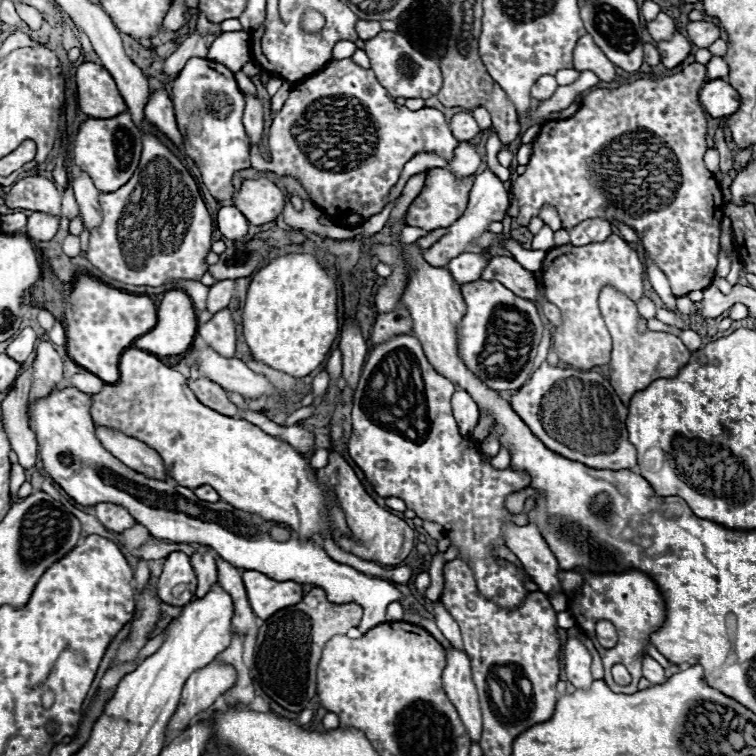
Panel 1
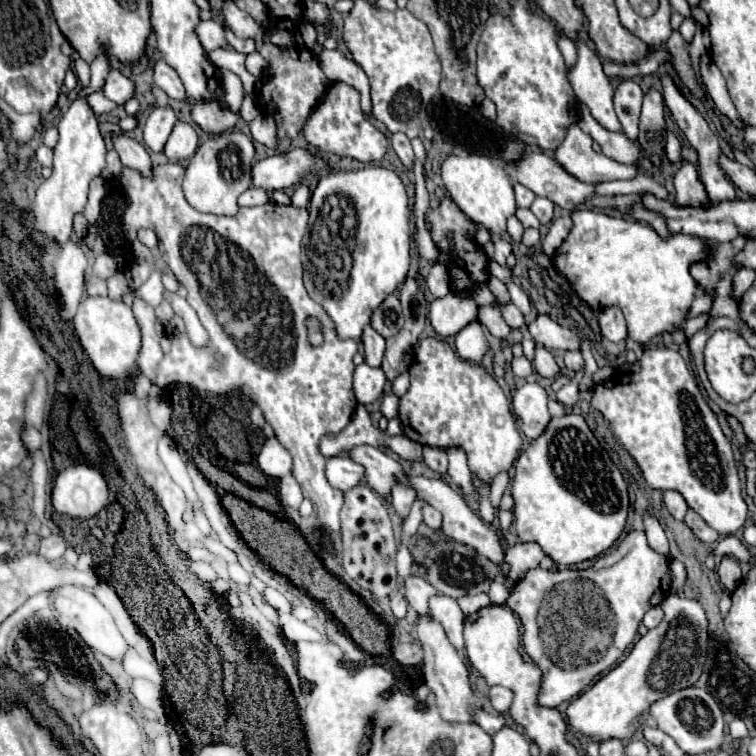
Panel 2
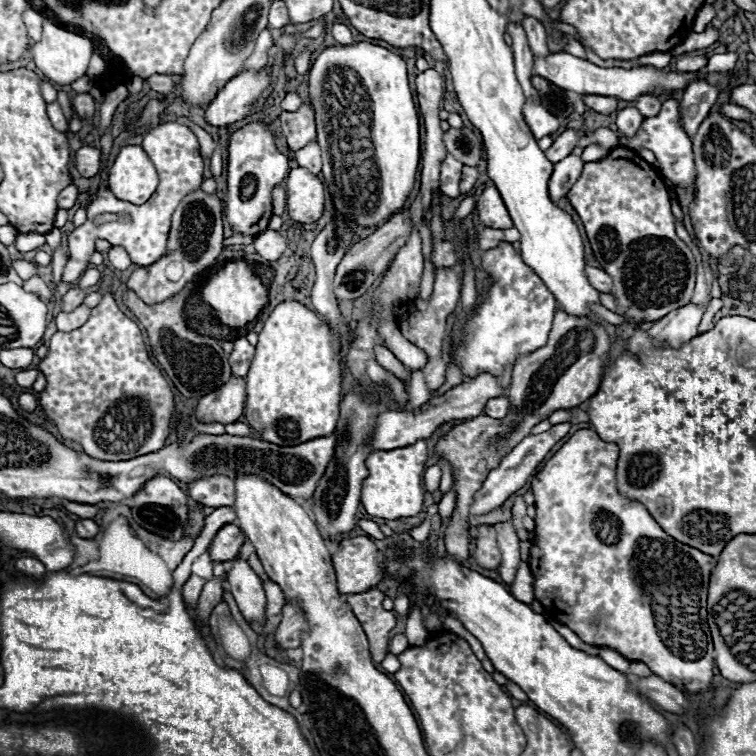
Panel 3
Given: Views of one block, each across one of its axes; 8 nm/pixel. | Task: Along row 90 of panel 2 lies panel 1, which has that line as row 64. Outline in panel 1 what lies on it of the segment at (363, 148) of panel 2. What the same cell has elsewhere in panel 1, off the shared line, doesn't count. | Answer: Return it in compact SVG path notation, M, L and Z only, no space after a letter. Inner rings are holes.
M344 58L330 60L314 76L308 76L292 88L288 100L270 126L268 146L272 160L268 162L268 170L298 178L314 198L316 206L326 210L334 224L360 226L366 222L366 218L378 214L384 208L384 198L398 182L400 172L408 160L420 152L432 152L444 160L452 160L454 148L458 144L460 142L454 138L450 124L440 110L408 110L406 106L396 106L394 98L382 84L378 84L372 70L360 68L352 58Z

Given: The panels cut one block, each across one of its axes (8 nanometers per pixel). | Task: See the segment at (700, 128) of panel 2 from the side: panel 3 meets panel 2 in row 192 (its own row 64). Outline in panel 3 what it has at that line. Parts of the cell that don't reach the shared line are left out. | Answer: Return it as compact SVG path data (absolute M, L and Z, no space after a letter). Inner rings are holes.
M738 52L714 54L700 72L730 72L730 68L734 68L736 62L738 62Z

